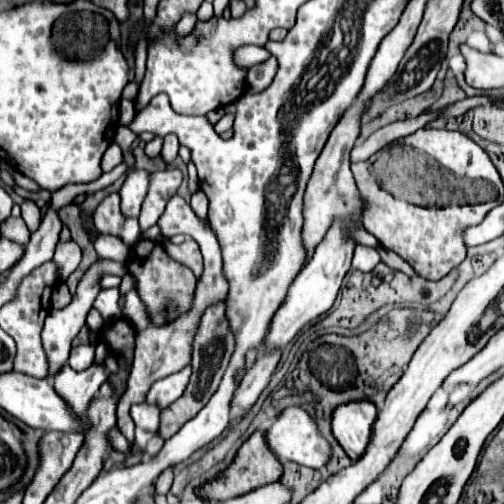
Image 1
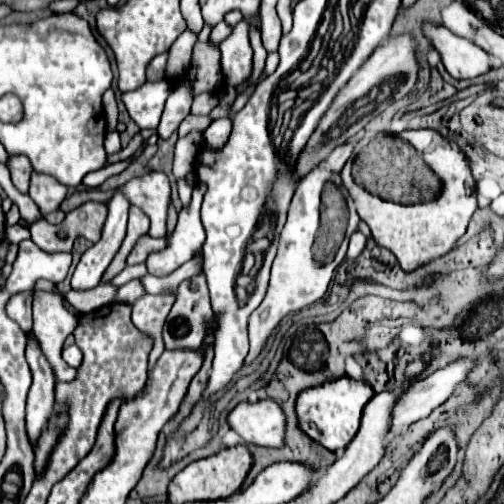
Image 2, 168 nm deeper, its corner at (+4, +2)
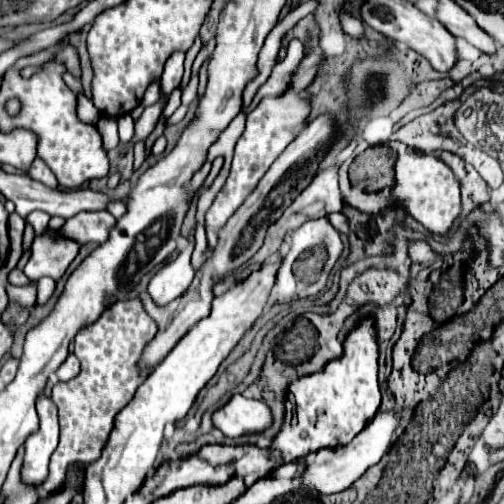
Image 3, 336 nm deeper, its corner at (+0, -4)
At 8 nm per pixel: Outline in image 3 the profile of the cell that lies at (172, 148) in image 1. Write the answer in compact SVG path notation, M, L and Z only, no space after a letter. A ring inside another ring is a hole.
M196 39L196 43L194 43L194 45L190 47L190 51L186 53L184 61L184 75L180 83L181 91L185 89L188 82L190 81L192 64L196 58L196 55L198 55L198 51L200 51L200 39Z

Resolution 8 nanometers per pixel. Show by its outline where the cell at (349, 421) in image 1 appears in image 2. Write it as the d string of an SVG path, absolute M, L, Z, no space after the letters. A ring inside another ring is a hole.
M342 377L338 381L302 391L296 401L296 413L302 425L302 431L330 451L346 449L346 445L354 439L354 433L358 431L362 409L372 395L374 391L366 383L354 381L350 377Z

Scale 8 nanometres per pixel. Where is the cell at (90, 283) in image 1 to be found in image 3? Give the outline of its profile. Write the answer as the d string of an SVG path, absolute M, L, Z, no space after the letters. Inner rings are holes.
M40 395L36 403L40 417L40 429L24 443L24 461L22 461L22 483L40 487L48 477L50 455L58 445L58 413L52 399Z

